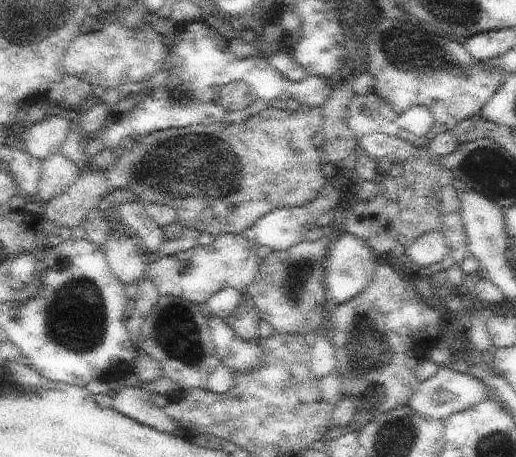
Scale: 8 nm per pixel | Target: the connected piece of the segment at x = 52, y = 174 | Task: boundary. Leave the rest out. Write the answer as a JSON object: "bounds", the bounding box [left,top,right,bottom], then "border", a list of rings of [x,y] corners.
{"bounds":[37,152,80,202],"border":[[[60,152],[49,156],[41,168],[37,199],[50,202],[66,192],[80,175],[79,168],[66,155]]]}

